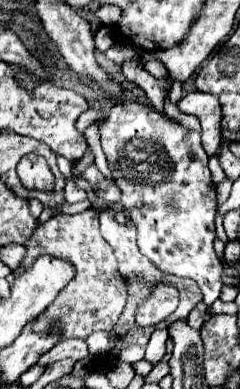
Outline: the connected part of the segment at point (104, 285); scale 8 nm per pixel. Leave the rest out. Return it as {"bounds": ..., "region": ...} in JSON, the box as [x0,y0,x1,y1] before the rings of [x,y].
{"bounds":[21,208,127,340],"region":[[[89,208],[79,214],[57,214],[49,222],[43,222],[27,242],[27,256],[21,268],[31,266],[31,262],[41,254],[53,254],[73,262],[77,274],[57,294],[55,302],[37,318],[35,330],[41,332],[49,328],[49,324],[55,320],[61,322],[63,328],[61,338],[85,340],[95,330],[111,330],[125,308],[127,288],[125,288],[125,280],[117,270],[115,254],[99,232],[99,212],[95,208]]]}

